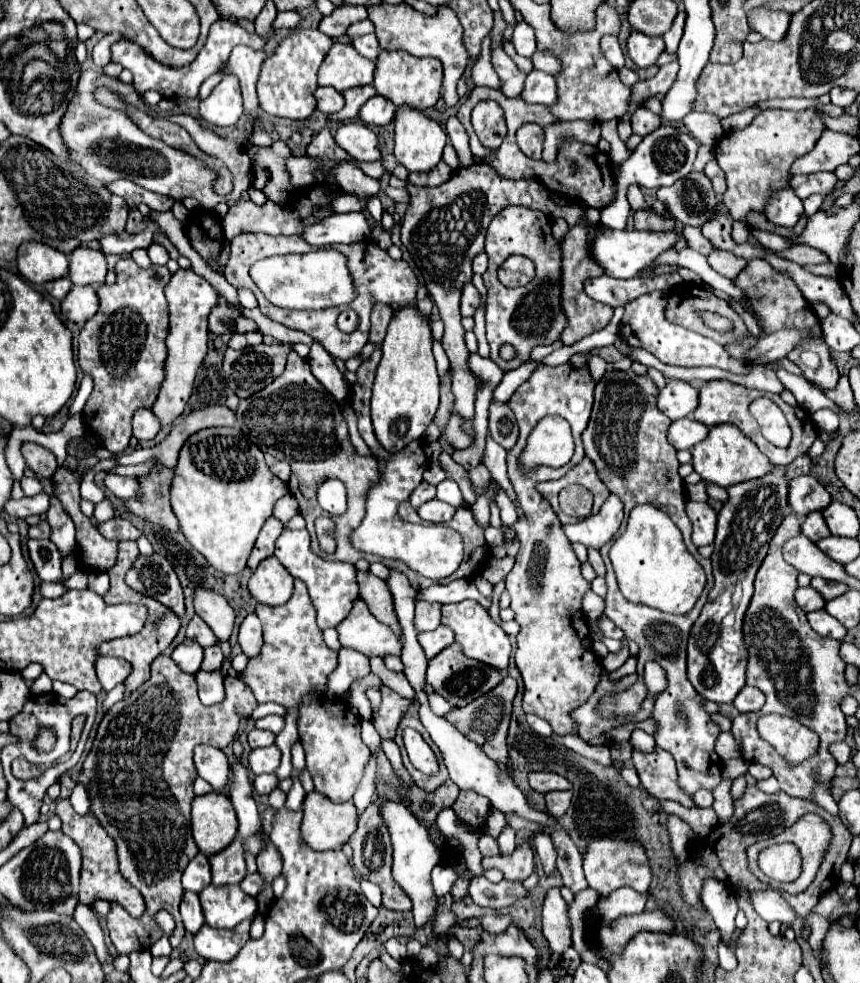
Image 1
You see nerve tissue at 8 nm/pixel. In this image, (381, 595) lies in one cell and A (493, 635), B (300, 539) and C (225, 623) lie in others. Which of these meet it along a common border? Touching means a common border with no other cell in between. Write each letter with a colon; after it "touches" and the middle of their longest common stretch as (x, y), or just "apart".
A: apart
B: touches (357, 583)
C: apart

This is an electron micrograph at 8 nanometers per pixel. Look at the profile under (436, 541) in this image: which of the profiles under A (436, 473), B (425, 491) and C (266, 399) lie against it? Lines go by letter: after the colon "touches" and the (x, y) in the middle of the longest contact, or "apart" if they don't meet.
A: touches (424, 472)
B: touches (413, 489)
C: touches (375, 553)

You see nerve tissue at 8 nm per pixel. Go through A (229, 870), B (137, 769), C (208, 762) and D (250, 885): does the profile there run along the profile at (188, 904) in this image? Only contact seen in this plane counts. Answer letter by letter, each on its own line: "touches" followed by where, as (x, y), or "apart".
A: apart
B: touches (179, 912)
C: apart
D: apart

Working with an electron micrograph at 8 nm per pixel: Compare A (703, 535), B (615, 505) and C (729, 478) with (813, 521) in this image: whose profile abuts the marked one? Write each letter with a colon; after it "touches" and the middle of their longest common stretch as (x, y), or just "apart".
A: apart
B: apart
C: apart

